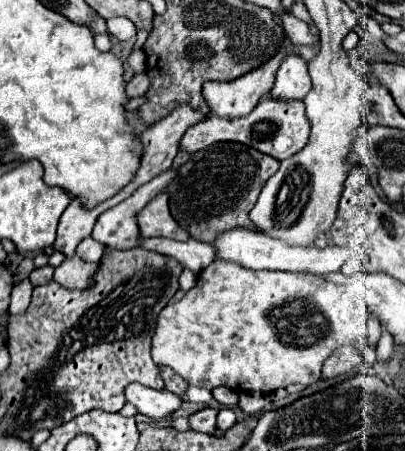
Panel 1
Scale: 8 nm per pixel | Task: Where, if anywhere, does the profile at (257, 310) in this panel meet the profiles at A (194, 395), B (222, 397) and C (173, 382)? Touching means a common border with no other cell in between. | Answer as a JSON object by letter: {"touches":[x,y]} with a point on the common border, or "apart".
{"A":{"touches":[200,386]},"B":{"touches":[225,386]},"C":{"touches":[176,372]}}

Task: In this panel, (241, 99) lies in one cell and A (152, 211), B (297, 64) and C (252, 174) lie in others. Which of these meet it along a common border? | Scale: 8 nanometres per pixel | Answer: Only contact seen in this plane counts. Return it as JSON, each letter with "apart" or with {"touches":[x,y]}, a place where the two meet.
{"A":"apart","B":{"touches":[275,74]},"C":"apart"}

